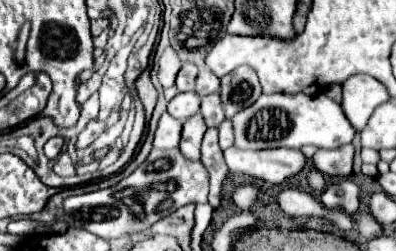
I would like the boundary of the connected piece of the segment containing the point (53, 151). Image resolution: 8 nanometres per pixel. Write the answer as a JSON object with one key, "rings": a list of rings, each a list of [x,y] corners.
{"rings":[[[62,136],[50,138],[50,140],[46,142],[46,146],[44,146],[44,154],[46,154],[48,158],[56,158],[56,156],[60,154],[60,150],[62,150],[62,144],[64,144],[64,138],[62,138]]]}

